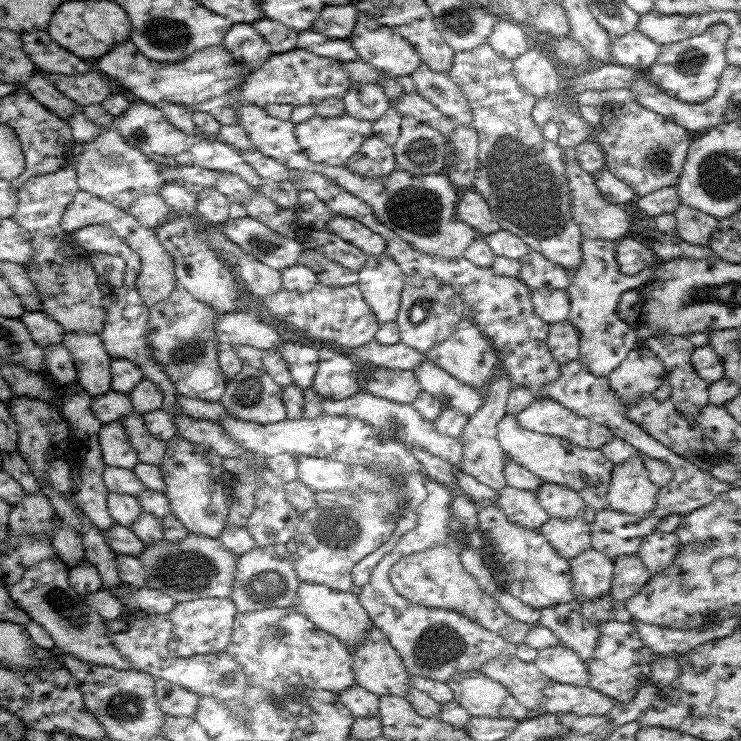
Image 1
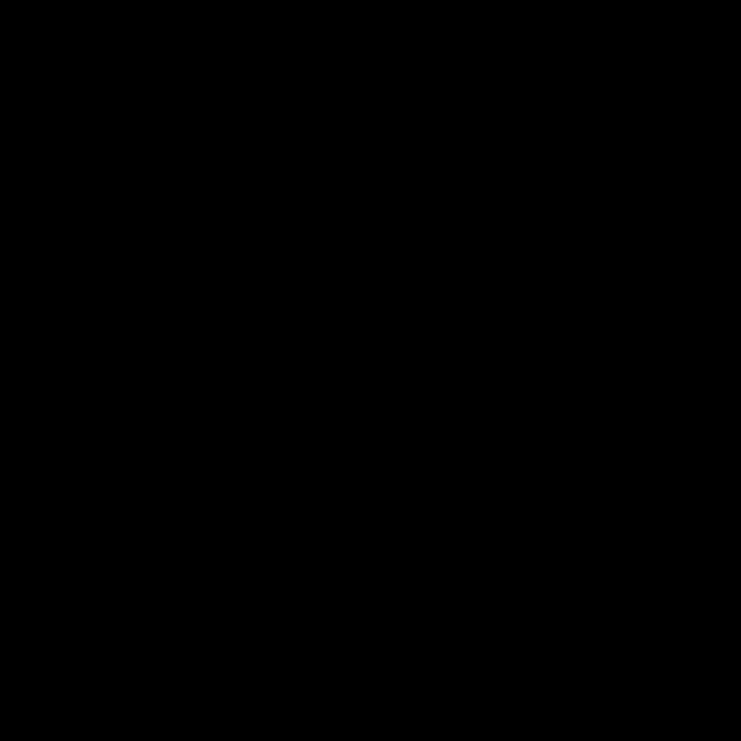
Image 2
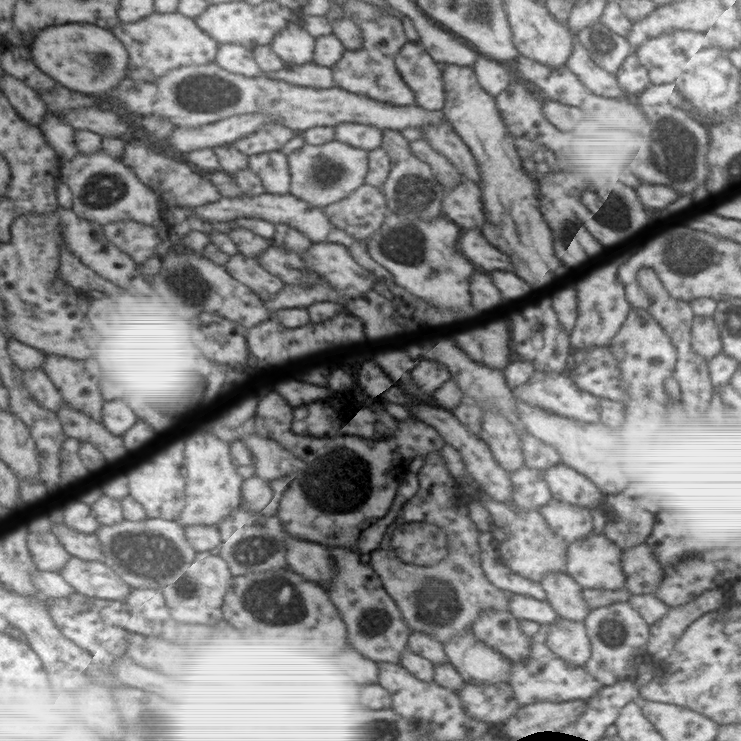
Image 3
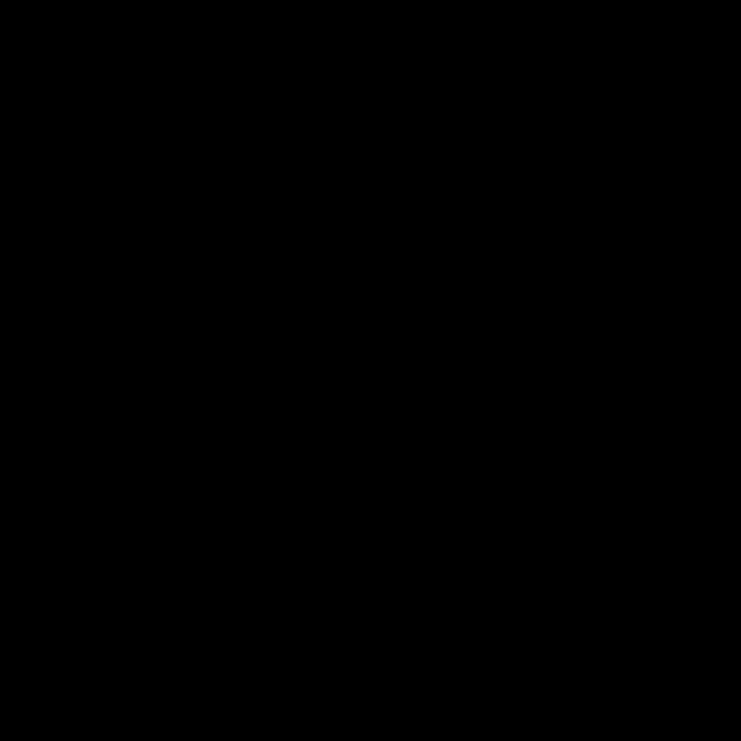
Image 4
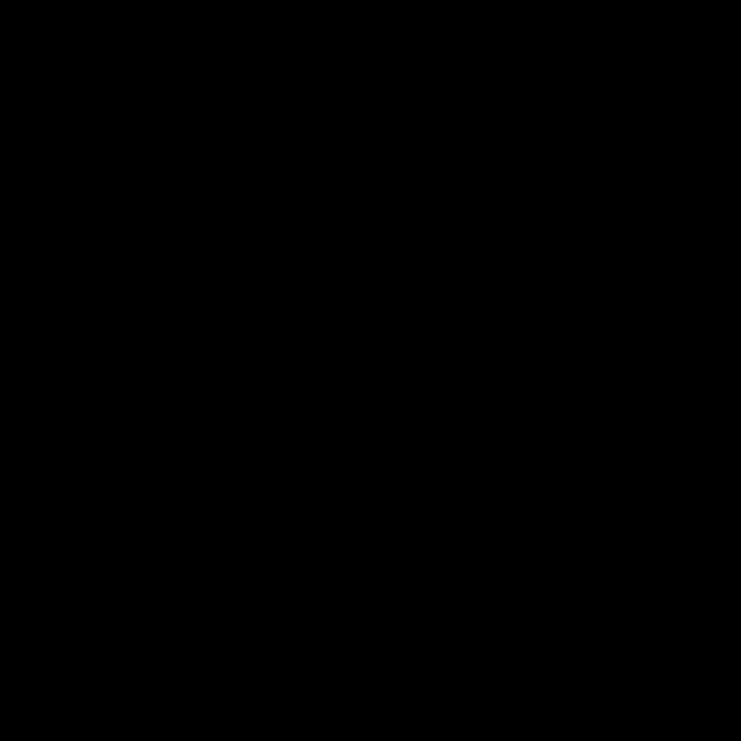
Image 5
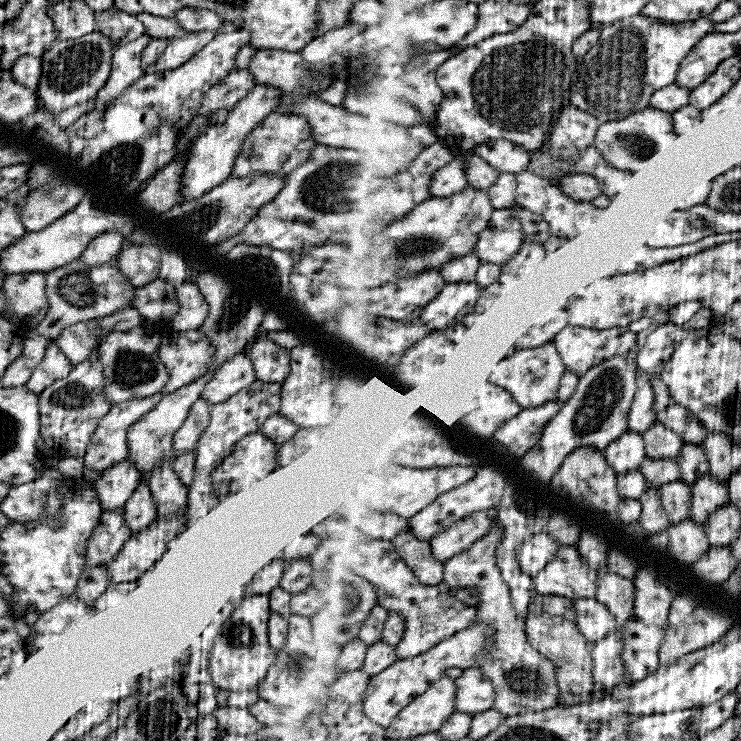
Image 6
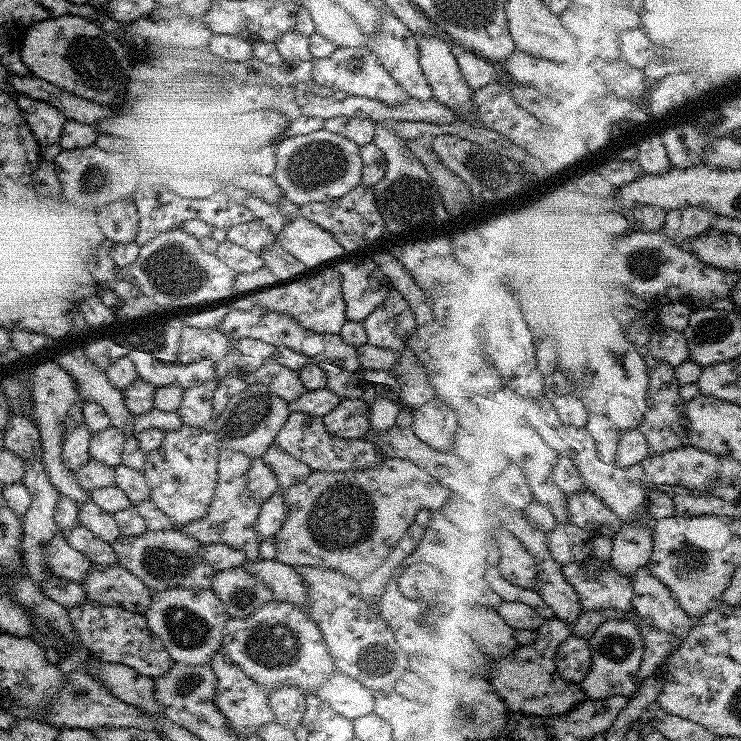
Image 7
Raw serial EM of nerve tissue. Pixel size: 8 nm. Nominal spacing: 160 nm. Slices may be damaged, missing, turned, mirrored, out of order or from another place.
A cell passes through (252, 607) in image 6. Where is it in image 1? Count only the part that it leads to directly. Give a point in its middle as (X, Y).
(591, 572)

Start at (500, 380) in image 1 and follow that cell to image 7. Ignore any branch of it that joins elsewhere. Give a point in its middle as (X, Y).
(513, 488)

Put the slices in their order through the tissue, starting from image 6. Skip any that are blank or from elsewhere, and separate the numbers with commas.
6, 7, 3, 1

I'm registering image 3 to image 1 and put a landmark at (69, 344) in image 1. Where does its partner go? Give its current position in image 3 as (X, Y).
(66, 384)

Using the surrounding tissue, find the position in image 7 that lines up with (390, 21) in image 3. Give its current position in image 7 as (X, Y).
(381, 10)

